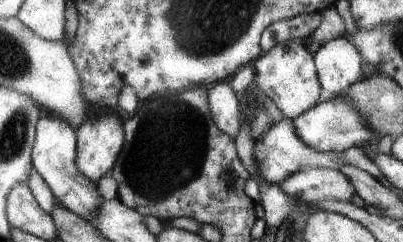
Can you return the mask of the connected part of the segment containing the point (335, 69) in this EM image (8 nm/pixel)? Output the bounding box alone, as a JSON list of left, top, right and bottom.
[314,38,364,96]

